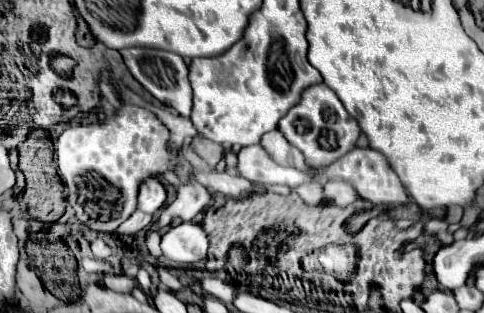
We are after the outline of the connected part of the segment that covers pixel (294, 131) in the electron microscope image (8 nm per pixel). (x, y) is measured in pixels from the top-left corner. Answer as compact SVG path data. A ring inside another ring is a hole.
M314 84L306 88L300 102L292 106L288 114L278 122L278 130L292 146L296 146L306 156L306 162L314 168L330 166L332 162L354 150L362 132L358 122L346 112L338 96L326 84Z

